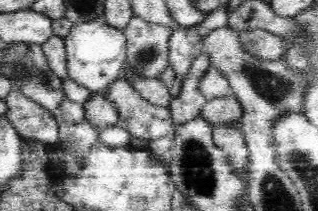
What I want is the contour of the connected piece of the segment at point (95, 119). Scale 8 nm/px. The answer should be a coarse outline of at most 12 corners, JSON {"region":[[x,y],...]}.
{"region":[[110,87],[83,103],[85,118],[99,131],[118,125]]}

